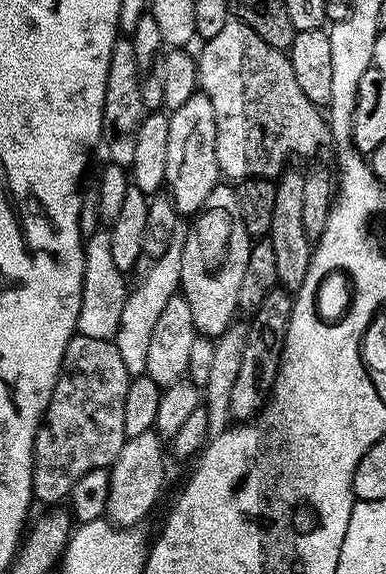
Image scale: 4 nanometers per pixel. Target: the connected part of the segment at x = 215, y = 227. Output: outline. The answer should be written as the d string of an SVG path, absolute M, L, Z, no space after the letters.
M227 182L215 187L192 220L195 221L185 232L183 241L179 287L185 302L189 302L196 333L214 338L236 319L241 278L245 278L249 266L253 237L245 230L245 222L241 222L241 206L237 206L235 188Z

